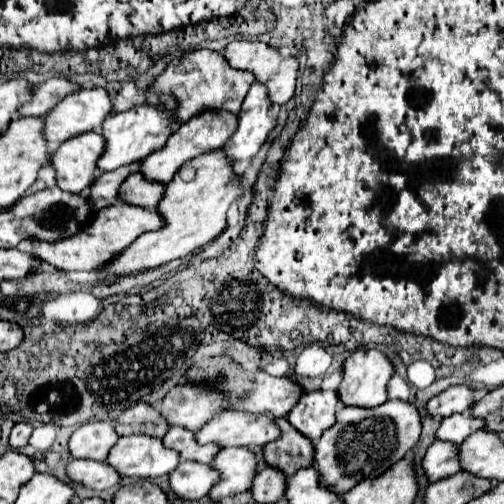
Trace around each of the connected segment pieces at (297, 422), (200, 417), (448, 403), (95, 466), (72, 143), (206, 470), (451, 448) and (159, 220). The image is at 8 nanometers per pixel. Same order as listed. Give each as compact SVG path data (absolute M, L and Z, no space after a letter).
M337 391L303 393L297 405L287 413L287 421L313 443L335 423L335 413L343 407Z
M191 383L175 385L159 405L159 413L165 417L169 427L187 423L187 427L183 429L189 429L189 431L201 429L201 425L205 425L211 417L219 415L221 411L223 411L223 397L219 391L213 391L211 387L205 387L205 385L191 385Z
M455 385L435 395L425 403L425 411L435 417L449 417L455 413L467 413L473 405L473 391L465 385Z
M71 459L65 467L67 477L75 483L81 483L87 489L95 489L95 491L103 491L113 487L115 483L119 483L119 475L117 471L113 471L107 463L99 463L99 461L89 461L89 459Z
M83 133L65 141L53 155L51 165L57 169L57 185L69 193L83 193L97 179L97 161L105 149L101 133Z
M181 461L173 473L169 473L169 487L175 493L175 497L185 501L197 501L203 499L209 489L219 479L219 473L215 473L209 465L195 463L195 461Z
M435 441L427 449L421 467L431 483L455 475L461 471L461 465L457 463L457 445L451 445L449 441Z
M117 203L111 207L105 207L95 213L95 221L81 229L77 235L57 241L57 243L45 243L45 241L35 241L35 257L41 257L43 261L55 265L57 269L63 271L95 271L113 261L115 255L119 255L125 247L129 247L139 235L147 231L157 231L159 227L165 225L165 219L157 211L149 211L137 205L129 203Z

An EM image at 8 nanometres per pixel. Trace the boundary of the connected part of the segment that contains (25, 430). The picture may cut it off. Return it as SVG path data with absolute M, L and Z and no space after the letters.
M17 423L13 429L11 429L11 435L9 435L9 445L13 449L21 449L27 445L29 441L29 435L31 435L33 427L29 423Z

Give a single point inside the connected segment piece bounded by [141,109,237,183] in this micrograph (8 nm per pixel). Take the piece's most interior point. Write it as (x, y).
(207, 131)

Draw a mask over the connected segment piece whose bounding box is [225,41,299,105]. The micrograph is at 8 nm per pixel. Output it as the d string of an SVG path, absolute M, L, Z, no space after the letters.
M233 41L227 47L225 59L229 61L231 67L251 71L259 83L265 83L269 89L271 103L283 105L293 97L297 69L299 69L299 63L295 57L283 57L275 47L269 47L267 43L261 43L261 41Z

